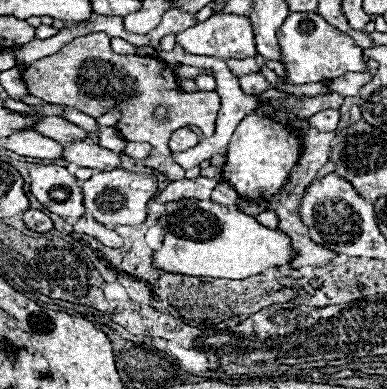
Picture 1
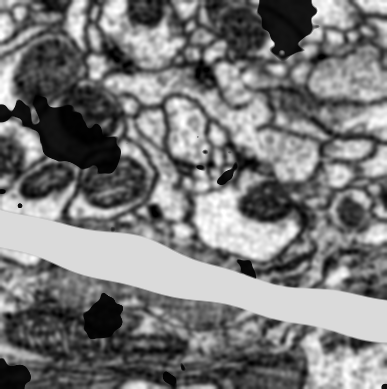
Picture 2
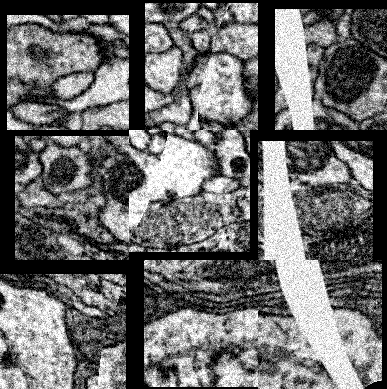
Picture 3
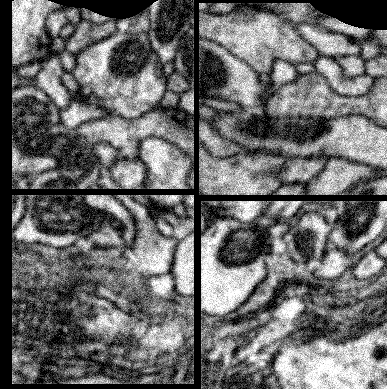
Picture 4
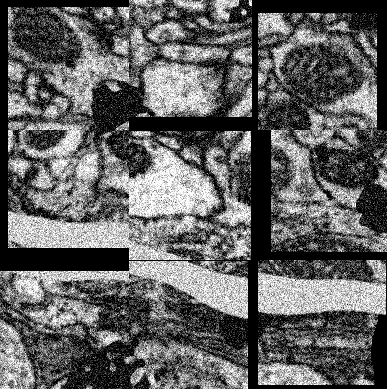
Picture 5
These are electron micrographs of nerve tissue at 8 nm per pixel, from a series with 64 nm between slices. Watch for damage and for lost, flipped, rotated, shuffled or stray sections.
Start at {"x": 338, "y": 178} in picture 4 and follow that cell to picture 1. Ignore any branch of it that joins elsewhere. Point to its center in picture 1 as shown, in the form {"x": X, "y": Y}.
{"x": 27, "y": 143}

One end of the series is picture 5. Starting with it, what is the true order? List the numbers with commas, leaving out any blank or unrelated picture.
5, 1, 3, 2, 4

